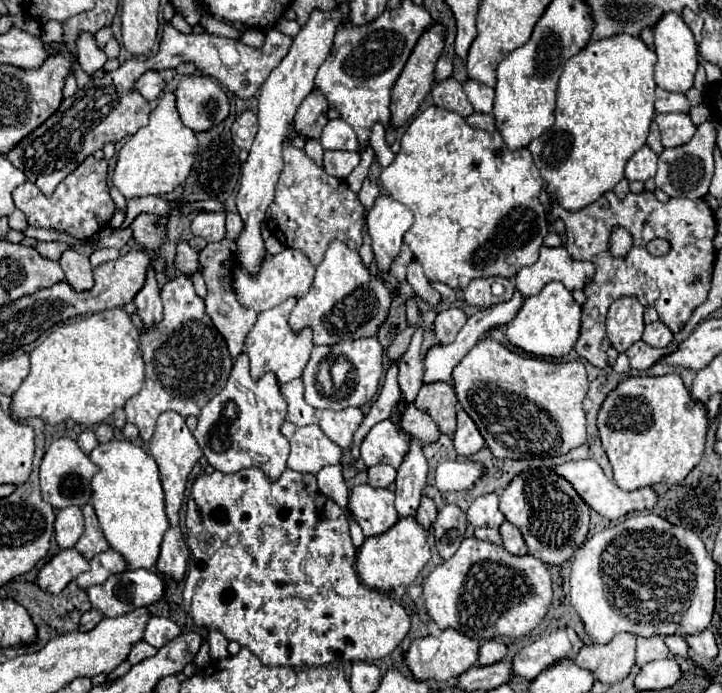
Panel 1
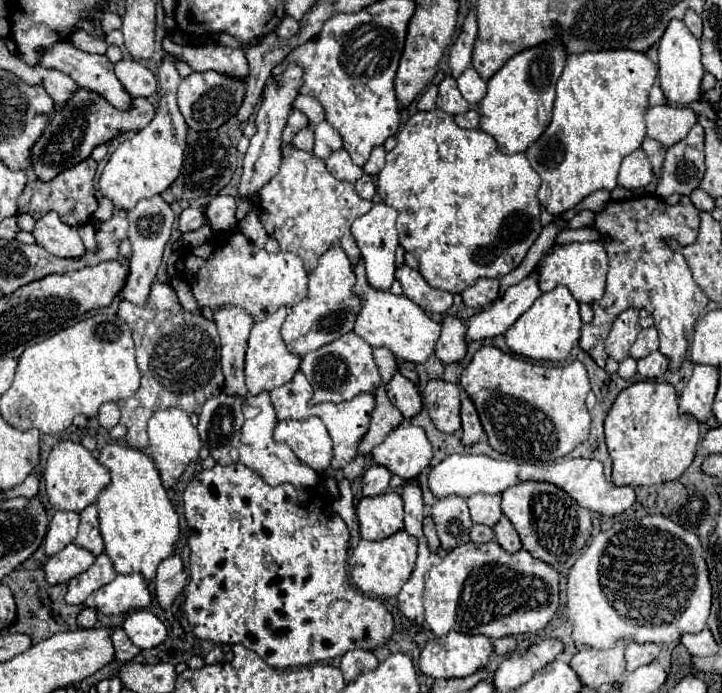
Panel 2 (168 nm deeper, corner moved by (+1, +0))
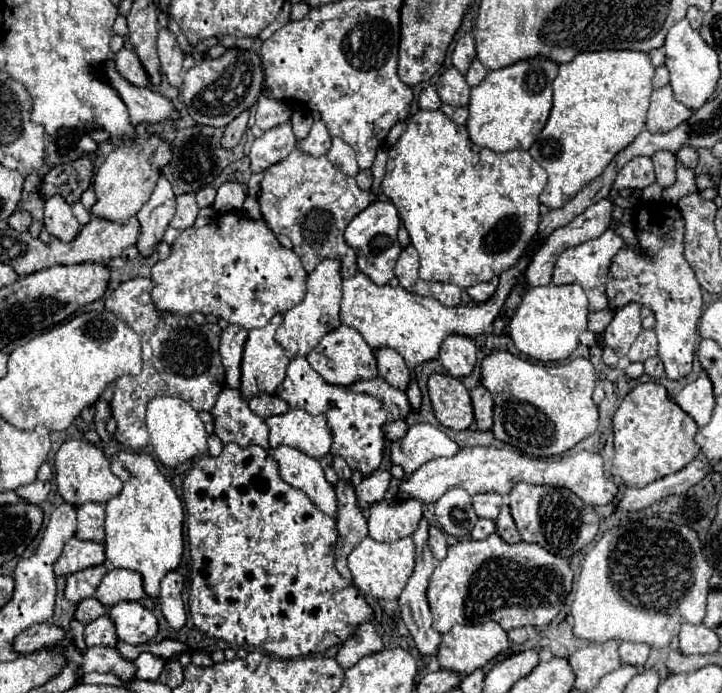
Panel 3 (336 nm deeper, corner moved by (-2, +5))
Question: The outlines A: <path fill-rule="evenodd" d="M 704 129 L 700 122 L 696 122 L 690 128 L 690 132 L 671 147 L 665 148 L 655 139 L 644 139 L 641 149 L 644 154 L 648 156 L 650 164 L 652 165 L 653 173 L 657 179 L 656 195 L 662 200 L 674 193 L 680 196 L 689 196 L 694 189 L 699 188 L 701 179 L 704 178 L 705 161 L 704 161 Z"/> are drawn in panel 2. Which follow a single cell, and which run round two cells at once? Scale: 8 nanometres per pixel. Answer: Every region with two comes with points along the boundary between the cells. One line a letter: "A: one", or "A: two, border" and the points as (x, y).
A: two, border (667, 148), (661, 172), (656, 178)

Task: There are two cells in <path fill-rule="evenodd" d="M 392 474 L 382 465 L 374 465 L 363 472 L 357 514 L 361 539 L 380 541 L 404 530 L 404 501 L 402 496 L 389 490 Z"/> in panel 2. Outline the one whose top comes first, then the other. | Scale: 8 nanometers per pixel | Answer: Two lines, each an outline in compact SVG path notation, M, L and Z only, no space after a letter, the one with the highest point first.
M374 465L363 472L360 495L362 497L376 497L389 492L392 474L382 465Z
M389 491L376 497L358 497L357 514L361 539L380 541L404 530L404 501Z

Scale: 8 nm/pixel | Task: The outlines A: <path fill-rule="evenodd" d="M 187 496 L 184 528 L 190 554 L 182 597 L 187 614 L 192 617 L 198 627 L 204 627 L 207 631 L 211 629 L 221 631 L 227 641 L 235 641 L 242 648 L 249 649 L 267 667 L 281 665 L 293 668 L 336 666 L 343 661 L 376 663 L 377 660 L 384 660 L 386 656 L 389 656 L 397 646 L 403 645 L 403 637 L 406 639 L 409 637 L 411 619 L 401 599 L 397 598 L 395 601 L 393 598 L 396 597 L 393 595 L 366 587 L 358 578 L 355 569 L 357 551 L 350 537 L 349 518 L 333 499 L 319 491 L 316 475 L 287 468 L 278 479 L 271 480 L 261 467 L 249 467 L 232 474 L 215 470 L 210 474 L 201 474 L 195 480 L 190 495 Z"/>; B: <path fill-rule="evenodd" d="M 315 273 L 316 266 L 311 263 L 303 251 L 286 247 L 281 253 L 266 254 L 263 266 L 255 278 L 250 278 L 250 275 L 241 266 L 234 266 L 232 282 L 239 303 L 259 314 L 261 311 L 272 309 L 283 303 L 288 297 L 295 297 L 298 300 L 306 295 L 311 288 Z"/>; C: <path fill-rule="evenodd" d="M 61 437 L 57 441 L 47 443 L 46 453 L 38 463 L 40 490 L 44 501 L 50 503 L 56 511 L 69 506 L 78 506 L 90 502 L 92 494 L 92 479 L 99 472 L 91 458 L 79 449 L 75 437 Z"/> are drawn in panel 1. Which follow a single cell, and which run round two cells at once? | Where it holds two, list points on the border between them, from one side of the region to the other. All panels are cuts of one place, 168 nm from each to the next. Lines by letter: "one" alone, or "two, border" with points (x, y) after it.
A: one
B: one
C: one

